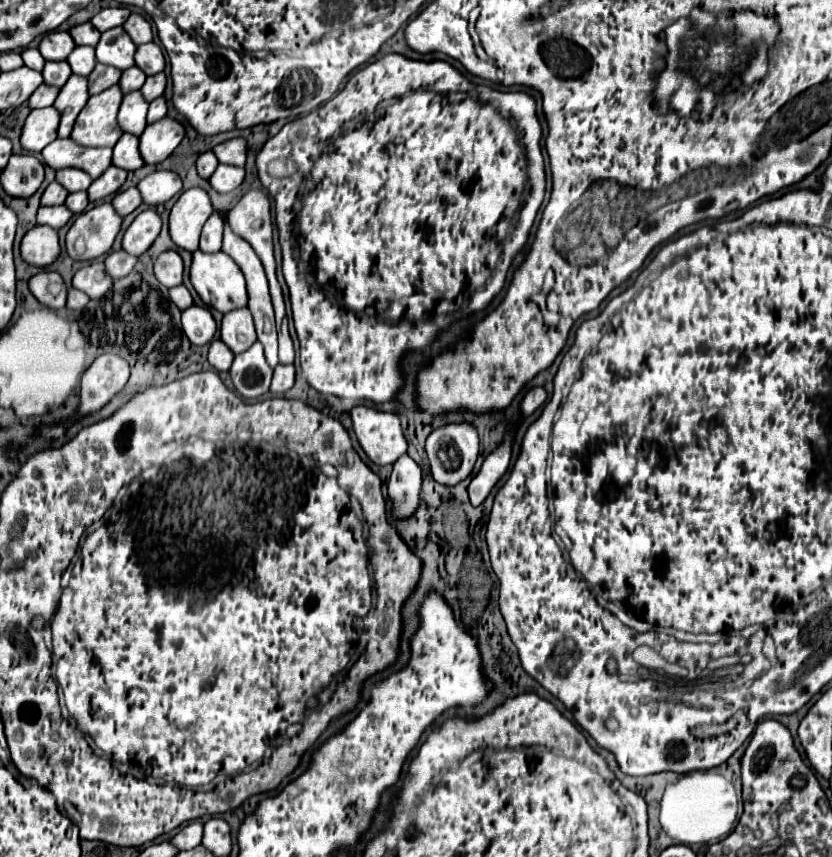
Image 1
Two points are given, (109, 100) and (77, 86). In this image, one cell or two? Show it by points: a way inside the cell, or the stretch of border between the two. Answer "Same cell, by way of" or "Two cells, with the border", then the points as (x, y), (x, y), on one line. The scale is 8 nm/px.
Two cells, with the border (70, 138), (75, 120), (78, 118), (80, 111), (84, 108), (84, 105), (86, 105), (88, 99), (91, 96)

